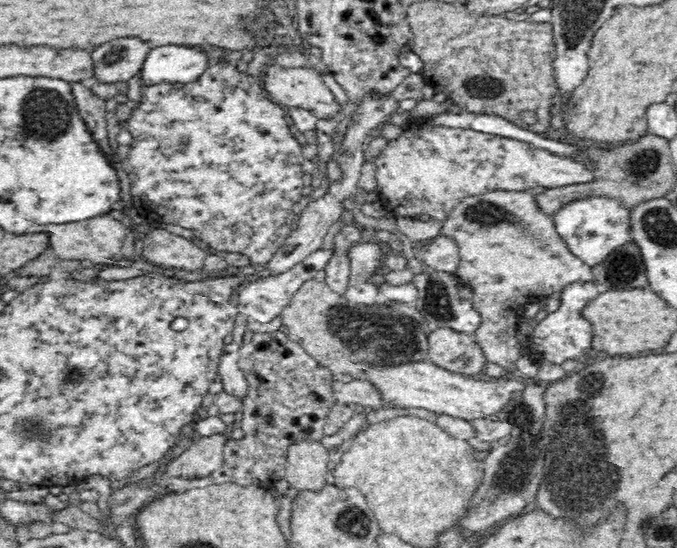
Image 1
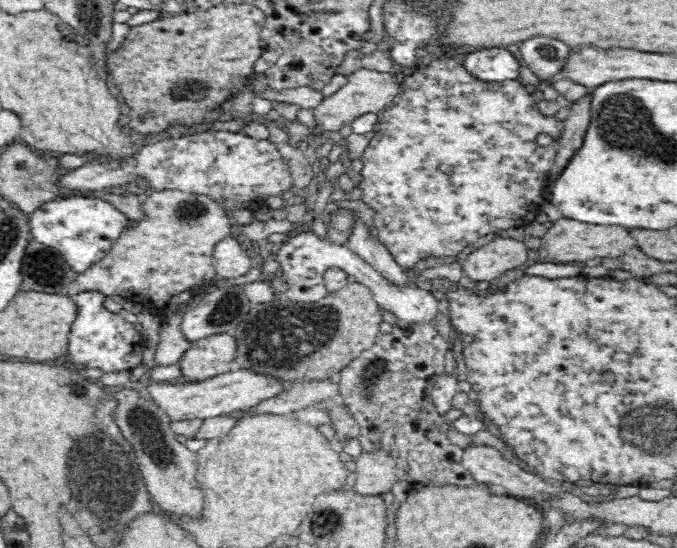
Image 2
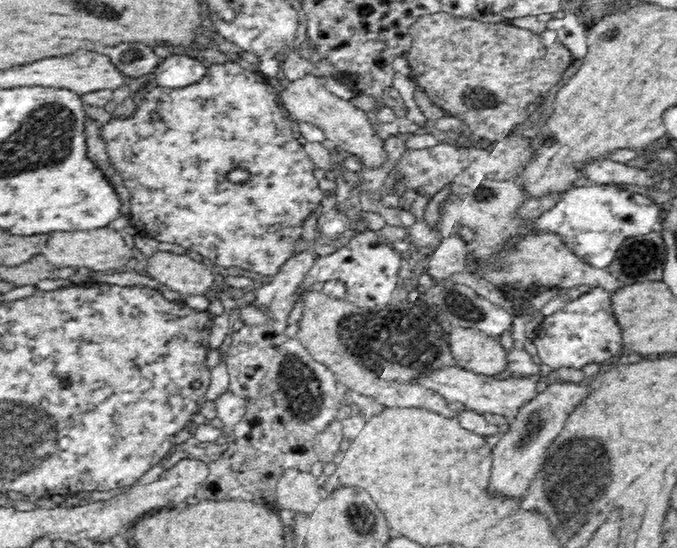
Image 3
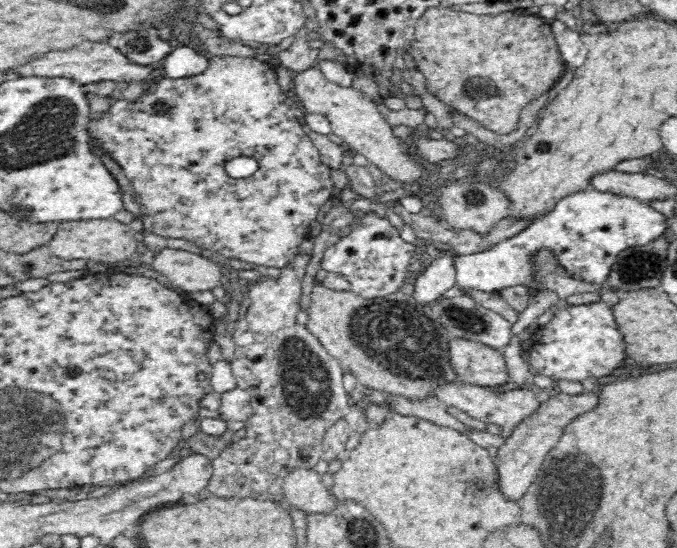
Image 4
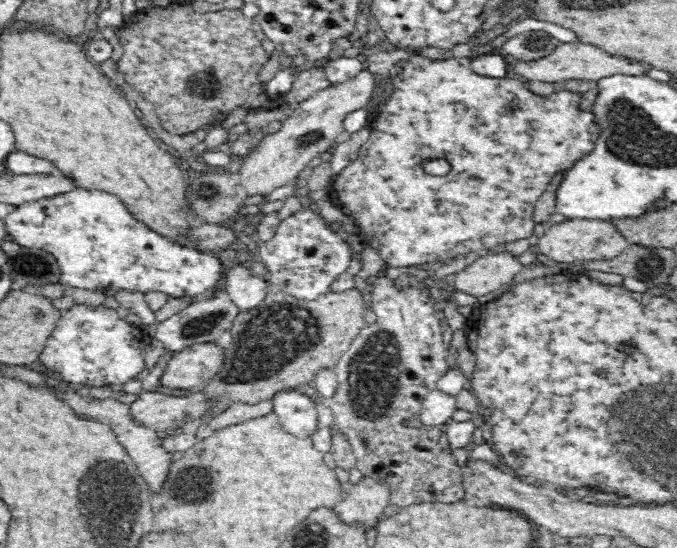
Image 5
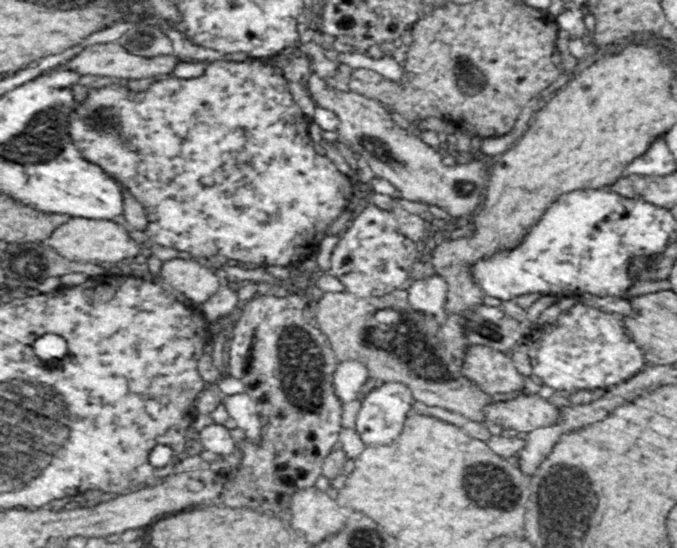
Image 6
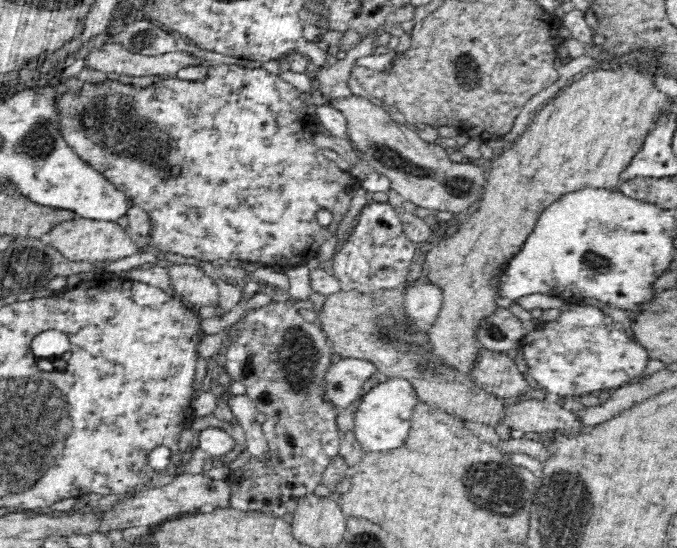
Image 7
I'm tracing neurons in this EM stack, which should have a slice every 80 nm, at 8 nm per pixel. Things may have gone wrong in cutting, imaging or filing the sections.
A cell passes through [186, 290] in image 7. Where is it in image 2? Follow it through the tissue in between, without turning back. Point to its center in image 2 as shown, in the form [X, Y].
[503, 254]

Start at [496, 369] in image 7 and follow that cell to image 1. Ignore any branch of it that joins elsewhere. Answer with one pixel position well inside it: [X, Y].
[457, 352]

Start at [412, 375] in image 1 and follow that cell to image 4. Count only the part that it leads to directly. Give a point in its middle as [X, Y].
[510, 409]

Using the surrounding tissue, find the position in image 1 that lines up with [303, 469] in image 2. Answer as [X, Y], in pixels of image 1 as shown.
[380, 472]

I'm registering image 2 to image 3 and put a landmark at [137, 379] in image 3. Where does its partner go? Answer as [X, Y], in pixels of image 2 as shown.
[534, 371]

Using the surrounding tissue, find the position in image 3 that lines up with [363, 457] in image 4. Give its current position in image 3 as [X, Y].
[368, 449]

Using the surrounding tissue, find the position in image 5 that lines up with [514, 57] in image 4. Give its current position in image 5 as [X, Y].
[162, 57]

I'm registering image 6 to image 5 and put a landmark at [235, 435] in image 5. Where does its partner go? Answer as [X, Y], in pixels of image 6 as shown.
[441, 435]

